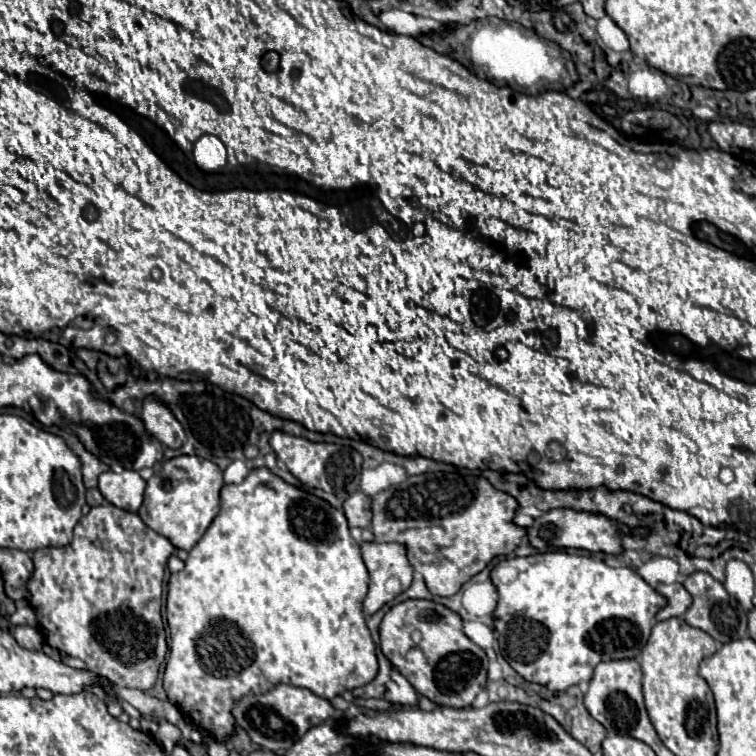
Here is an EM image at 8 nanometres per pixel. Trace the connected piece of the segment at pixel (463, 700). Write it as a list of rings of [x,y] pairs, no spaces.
[[[406,599],[398,605],[394,605],[380,623],[380,645],[382,653],[402,671],[402,675],[410,681],[410,685],[430,701],[442,707],[470,707],[474,697],[480,689],[486,685],[486,673],[488,673],[488,657],[482,647],[472,643],[464,631],[462,631],[462,619],[448,607],[426,601],[426,599]]]

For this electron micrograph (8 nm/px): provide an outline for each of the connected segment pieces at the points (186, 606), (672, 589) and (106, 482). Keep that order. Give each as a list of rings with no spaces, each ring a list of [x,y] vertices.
[[[252,469],[242,483],[222,487],[218,515],[210,523],[204,537],[190,551],[184,571],[174,573],[168,579],[166,621],[170,627],[170,639],[172,639],[170,655],[168,655],[166,671],[164,671],[164,691],[168,695],[168,701],[174,703],[182,711],[184,719],[192,721],[192,725],[196,725],[200,731],[208,733],[208,737],[220,743],[226,743],[226,739],[236,731],[232,705],[236,705],[236,701],[240,701],[240,697],[244,695],[268,693],[268,689],[276,687],[278,683],[288,683],[294,687],[310,689],[318,697],[334,699],[336,695],[342,695],[344,691],[366,685],[378,673],[378,661],[374,657],[374,641],[370,637],[370,631],[366,627],[366,619],[362,613],[362,601],[366,593],[368,593],[368,571],[362,561],[358,543],[350,537],[344,511],[332,507],[328,501],[304,489],[298,489],[286,483],[284,479],[274,475],[270,469]]]
[[[662,583],[662,585],[656,587],[656,591],[668,599],[668,605],[664,609],[660,609],[660,613],[656,613],[656,621],[664,621],[664,619],[670,619],[670,617],[680,617],[692,605],[692,597],[684,589],[682,583],[670,583],[670,585]]]
[[[124,469],[122,473],[106,471],[98,479],[98,489],[104,495],[104,499],[132,513],[136,513],[142,505],[144,487],[146,481],[134,469]]]

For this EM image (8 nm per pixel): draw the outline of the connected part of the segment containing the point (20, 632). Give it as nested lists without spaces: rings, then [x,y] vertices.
[[[16,627],[12,635],[14,635],[14,639],[18,641],[20,647],[30,649],[30,651],[40,651],[42,645],[44,645],[40,631],[34,629],[34,627]]]

